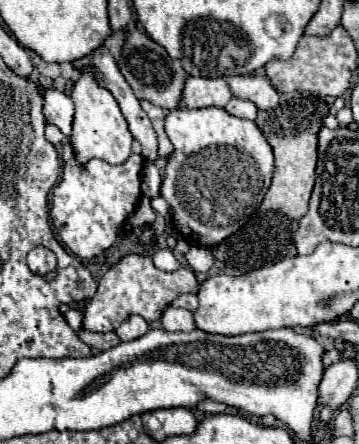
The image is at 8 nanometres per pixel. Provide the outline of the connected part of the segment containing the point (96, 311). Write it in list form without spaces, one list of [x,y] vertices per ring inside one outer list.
[[[126,255],[116,265],[112,265],[100,279],[96,295],[88,305],[80,307],[84,313],[84,329],[88,331],[114,331],[118,325],[130,315],[140,315],[148,323],[158,321],[164,309],[182,293],[196,293],[200,289],[194,271],[188,267],[180,267],[174,273],[160,271],[154,267],[152,257],[148,255]]]

